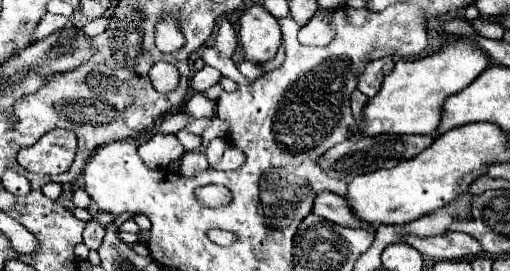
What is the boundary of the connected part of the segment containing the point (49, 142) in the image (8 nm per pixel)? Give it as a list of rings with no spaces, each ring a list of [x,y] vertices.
[[[52,130],[36,146],[20,150],[18,164],[34,174],[60,174],[72,166],[74,154],[76,134],[72,130]]]

